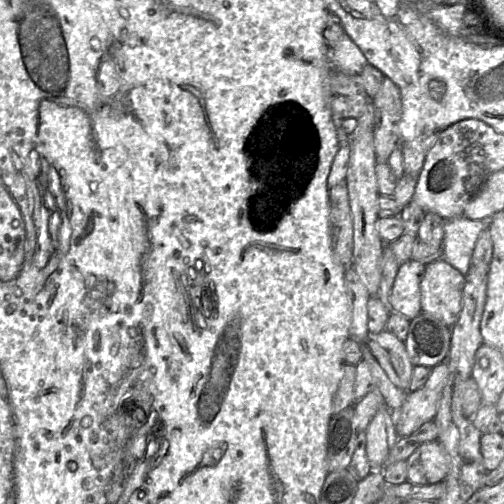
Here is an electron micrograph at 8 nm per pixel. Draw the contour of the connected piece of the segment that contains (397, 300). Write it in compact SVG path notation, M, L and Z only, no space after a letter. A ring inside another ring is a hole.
M408 260L399 265L390 294L391 310L408 320L415 318L420 312L420 282L425 272L423 263Z

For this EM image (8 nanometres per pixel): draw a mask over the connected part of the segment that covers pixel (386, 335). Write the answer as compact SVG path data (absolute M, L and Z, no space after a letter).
M386 329L370 337L386 352L391 365L399 379L400 388L410 391L410 382L414 369L405 344Z

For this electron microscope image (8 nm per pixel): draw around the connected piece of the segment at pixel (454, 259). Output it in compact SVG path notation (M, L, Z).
M463 215L444 221L441 258L464 276L471 267L475 244L488 221L471 220Z

